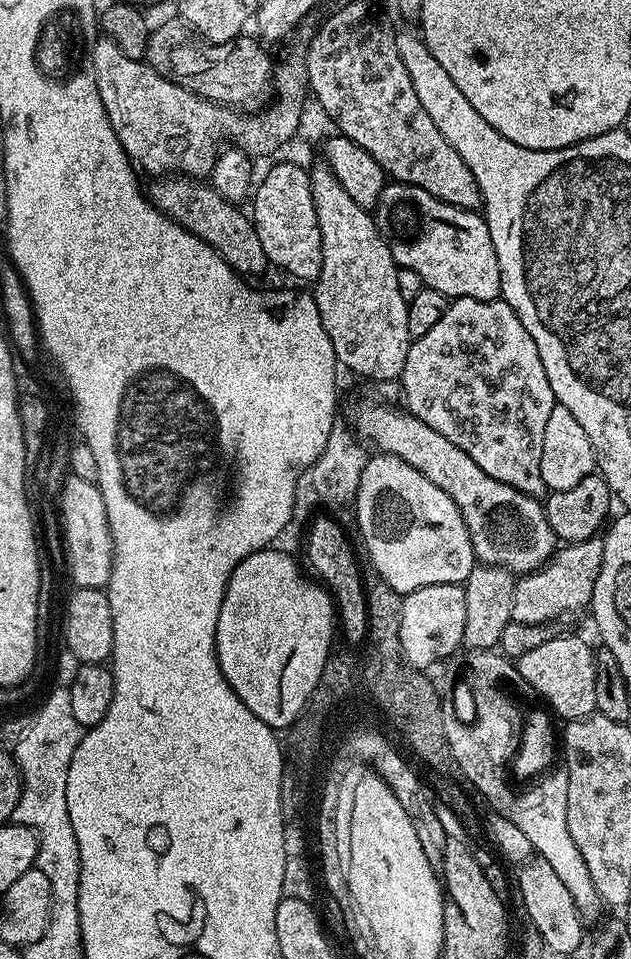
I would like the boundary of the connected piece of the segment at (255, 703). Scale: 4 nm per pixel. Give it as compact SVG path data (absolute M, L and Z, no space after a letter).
M269 546L240 561L228 579L216 627L218 666L234 694L246 702L255 716L273 730L284 730L295 722L318 686L328 655L334 648L332 631L336 632L337 628L338 612L329 589L307 575L295 555Z

